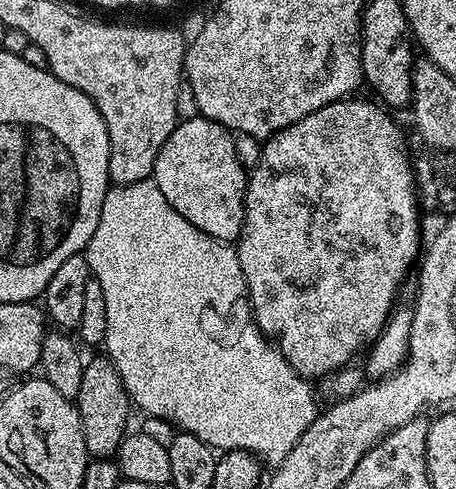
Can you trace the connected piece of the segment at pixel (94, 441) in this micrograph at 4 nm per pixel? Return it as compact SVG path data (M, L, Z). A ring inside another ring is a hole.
M104 356L94 359L93 362L89 361L82 372L82 388L78 388L78 396L74 401L82 420L82 440L86 440L89 459L111 459L120 449L125 434L130 430L130 399L118 376L116 365Z

